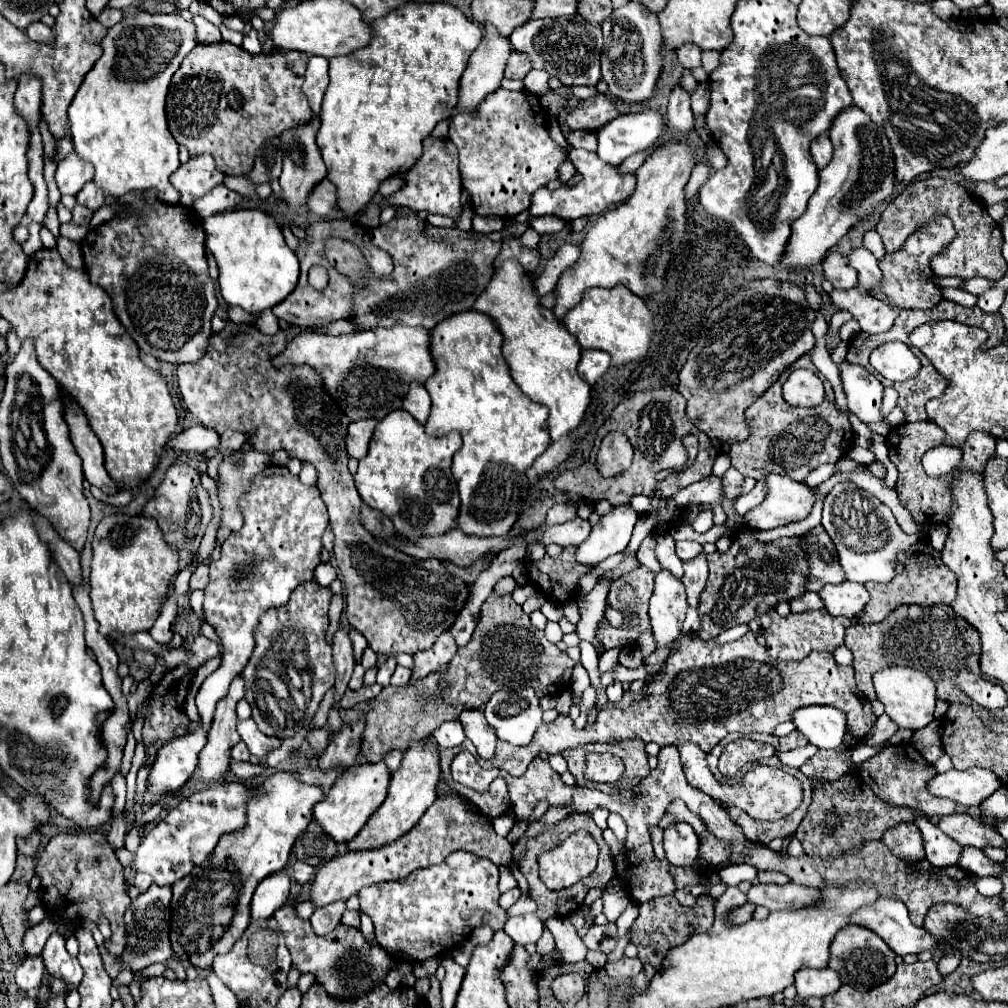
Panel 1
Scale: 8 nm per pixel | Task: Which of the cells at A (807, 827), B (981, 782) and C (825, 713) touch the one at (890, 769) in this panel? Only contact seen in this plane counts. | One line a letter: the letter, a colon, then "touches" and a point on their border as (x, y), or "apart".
A: touches (882, 798)
B: touches (934, 794)
C: apart

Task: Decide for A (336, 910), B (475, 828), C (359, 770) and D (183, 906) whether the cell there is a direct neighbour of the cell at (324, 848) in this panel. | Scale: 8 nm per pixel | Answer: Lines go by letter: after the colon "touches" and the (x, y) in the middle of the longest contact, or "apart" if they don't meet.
A: apart
B: touches (327, 861)
C: touches (326, 831)
D: touches (299, 834)

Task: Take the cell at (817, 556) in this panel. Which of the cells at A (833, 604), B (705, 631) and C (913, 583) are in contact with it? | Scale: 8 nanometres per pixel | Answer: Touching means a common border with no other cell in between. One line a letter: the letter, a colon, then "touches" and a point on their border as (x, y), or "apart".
A: touches (830, 583)
B: touches (806, 561)
C: apart

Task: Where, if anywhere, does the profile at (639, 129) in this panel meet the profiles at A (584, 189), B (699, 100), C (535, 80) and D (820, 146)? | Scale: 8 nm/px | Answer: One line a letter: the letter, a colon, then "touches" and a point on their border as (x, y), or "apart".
A: touches (605, 161)
B: apart
C: apart
D: apart

